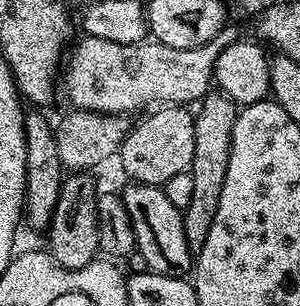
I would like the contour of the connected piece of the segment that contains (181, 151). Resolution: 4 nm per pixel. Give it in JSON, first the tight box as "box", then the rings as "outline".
{"box":[118,106,194,186],"outline":[[[160,106],[145,116],[148,117],[141,124],[133,123],[129,127],[128,136],[118,153],[118,161],[124,167],[129,181],[162,186],[170,178],[174,178],[174,174],[182,174],[192,167],[194,116],[184,106]]]}

